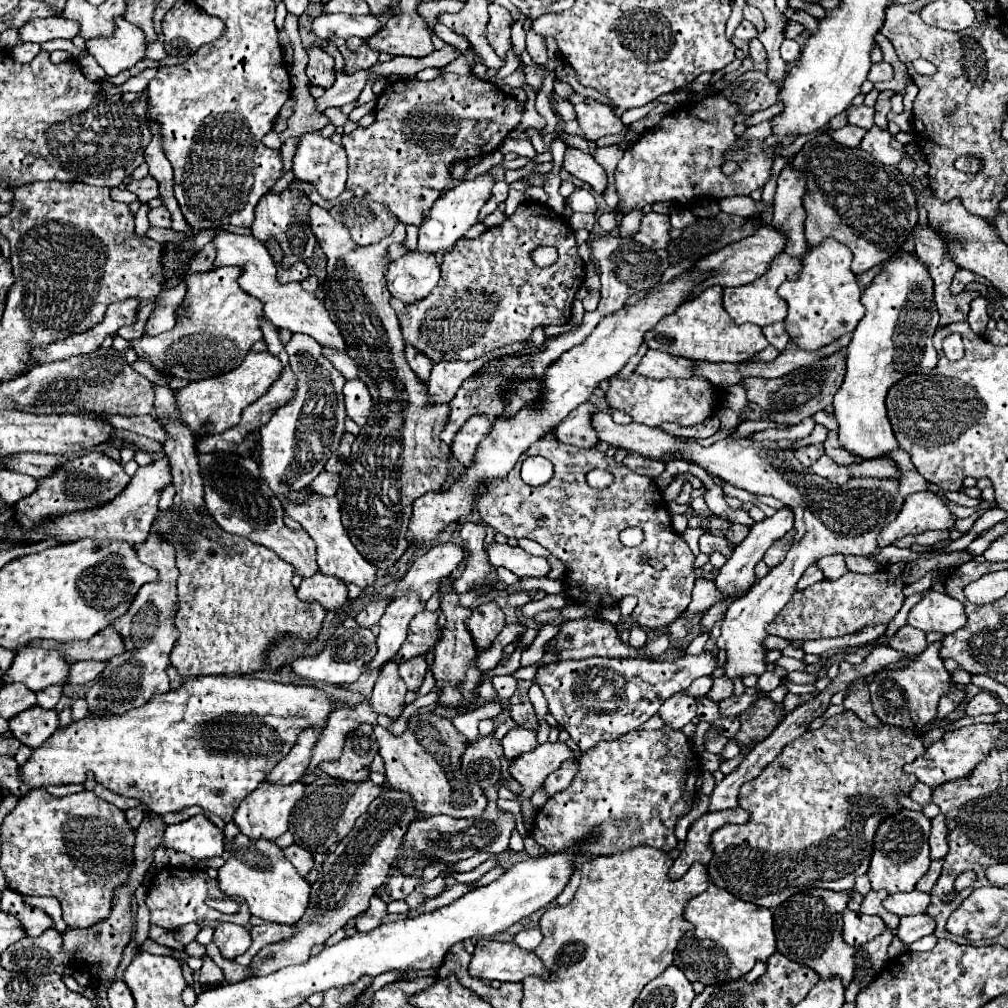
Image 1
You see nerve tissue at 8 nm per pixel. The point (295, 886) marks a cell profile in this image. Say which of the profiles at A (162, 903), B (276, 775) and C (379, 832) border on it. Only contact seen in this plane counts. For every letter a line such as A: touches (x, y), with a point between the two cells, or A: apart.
A: touches (246, 904)
B: apart
C: touches (307, 908)

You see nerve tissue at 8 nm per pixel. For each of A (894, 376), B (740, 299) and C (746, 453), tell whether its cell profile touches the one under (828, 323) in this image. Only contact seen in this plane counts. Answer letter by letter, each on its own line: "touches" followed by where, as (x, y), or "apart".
A: touches (864, 310)
B: touches (782, 283)
C: apart

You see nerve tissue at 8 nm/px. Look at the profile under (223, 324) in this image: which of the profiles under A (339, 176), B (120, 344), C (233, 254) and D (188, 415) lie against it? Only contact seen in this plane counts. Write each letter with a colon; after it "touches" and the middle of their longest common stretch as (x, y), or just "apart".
A: apart
B: touches (132, 347)
C: touches (242, 287)
D: touches (224, 373)

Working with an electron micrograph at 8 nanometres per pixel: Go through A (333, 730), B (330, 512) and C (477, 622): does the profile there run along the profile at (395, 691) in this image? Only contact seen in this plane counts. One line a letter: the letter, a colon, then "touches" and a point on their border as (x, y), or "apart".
A: touches (370, 708)
B: apart
C: apart

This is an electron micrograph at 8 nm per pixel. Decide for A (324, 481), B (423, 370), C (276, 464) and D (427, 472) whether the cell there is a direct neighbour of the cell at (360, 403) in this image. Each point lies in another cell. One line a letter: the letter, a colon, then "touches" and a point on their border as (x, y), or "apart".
A: apart
B: apart
C: touches (343, 398)
D: touches (371, 399)

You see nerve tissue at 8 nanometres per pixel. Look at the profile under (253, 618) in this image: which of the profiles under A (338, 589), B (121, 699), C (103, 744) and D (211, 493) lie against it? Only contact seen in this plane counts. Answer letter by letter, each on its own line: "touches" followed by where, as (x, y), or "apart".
A: touches (309, 603)
B: touches (175, 590)
C: touches (216, 675)
D: touches (252, 542)

